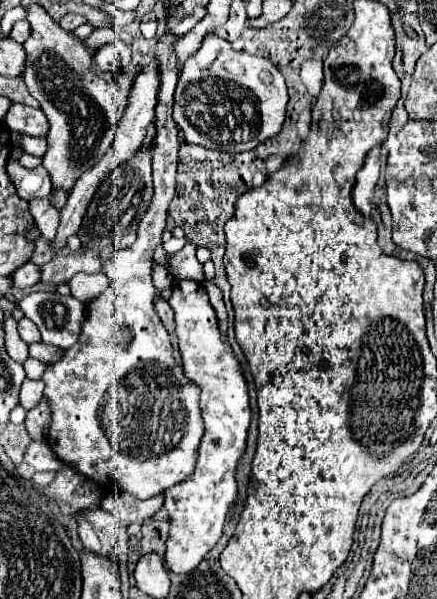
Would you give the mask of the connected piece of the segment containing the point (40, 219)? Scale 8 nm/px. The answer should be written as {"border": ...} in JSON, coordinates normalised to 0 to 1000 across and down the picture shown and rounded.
{"border":[[[114,331],[101,334],[69,334],[69,357],[92,384],[92,391],[110,401],[124,401],[133,381],[133,351],[114,341]]]}

